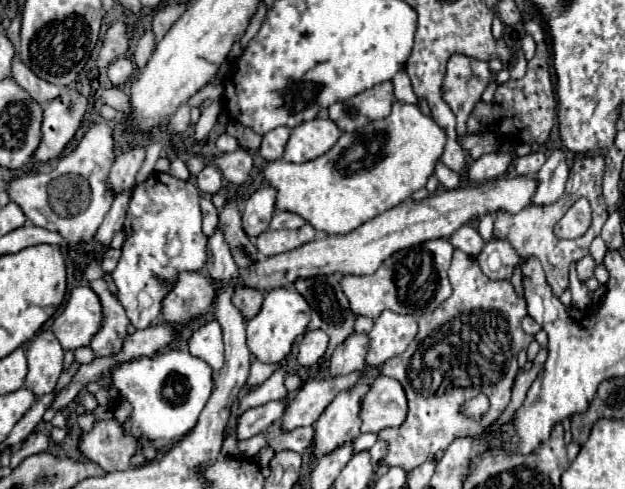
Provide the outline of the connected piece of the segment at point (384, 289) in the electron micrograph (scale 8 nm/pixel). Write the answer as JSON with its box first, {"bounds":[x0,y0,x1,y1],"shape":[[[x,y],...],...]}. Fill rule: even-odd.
{"bounds":[341,238,453,320],"shape":[[[447,238],[427,240],[413,248],[395,252],[371,276],[343,276],[341,286],[343,294],[349,300],[351,312],[355,316],[367,316],[375,320],[383,310],[411,316],[421,316],[435,310],[443,300],[451,296],[451,284],[447,278],[451,254],[453,246]]]}

